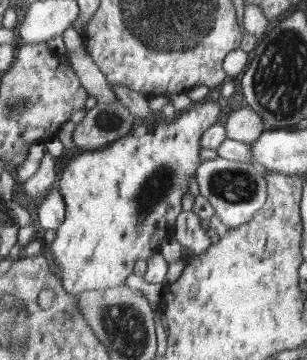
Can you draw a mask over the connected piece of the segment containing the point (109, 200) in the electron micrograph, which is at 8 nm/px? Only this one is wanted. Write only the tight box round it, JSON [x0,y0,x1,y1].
[46,100,221,300]

